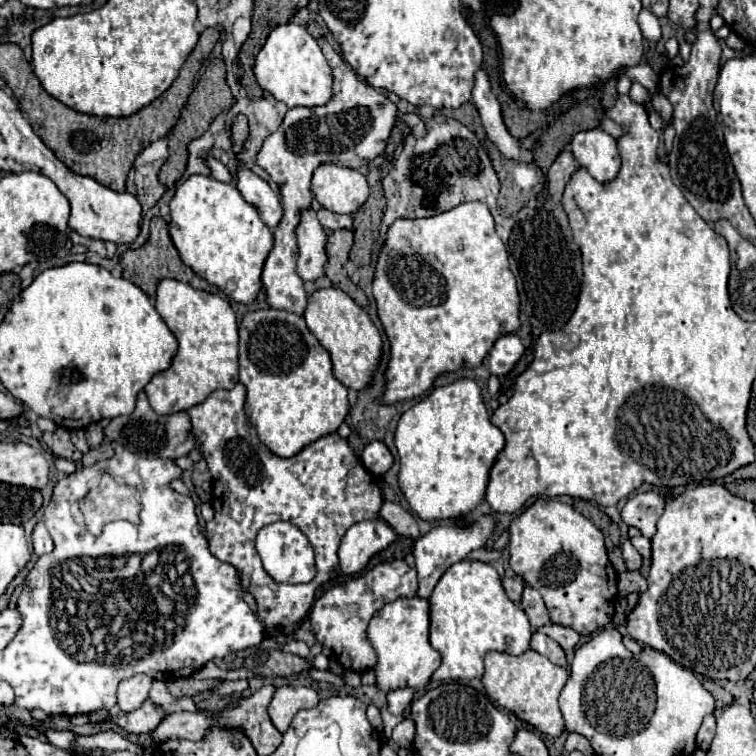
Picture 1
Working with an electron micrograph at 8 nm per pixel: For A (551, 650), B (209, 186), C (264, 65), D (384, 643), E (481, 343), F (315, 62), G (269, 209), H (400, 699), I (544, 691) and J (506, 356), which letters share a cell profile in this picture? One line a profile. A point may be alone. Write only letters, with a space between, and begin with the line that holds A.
A
B
C F
D
E
G
H
I
J

